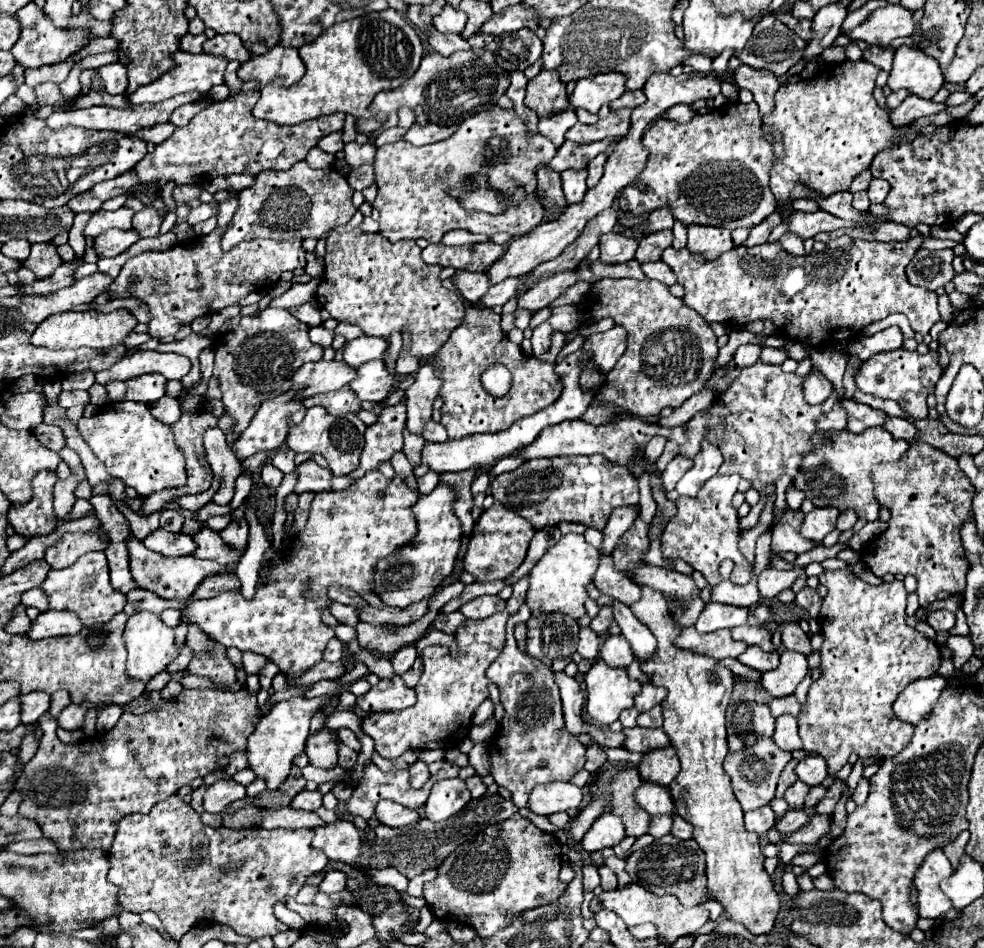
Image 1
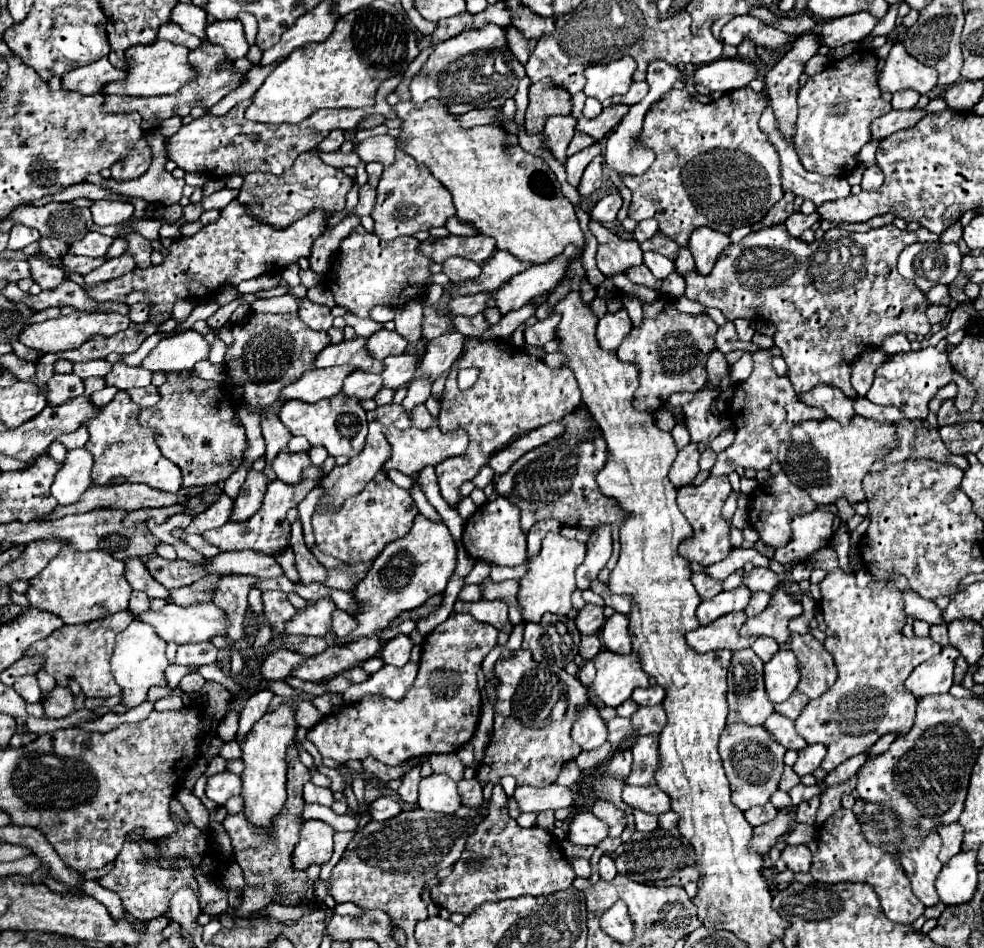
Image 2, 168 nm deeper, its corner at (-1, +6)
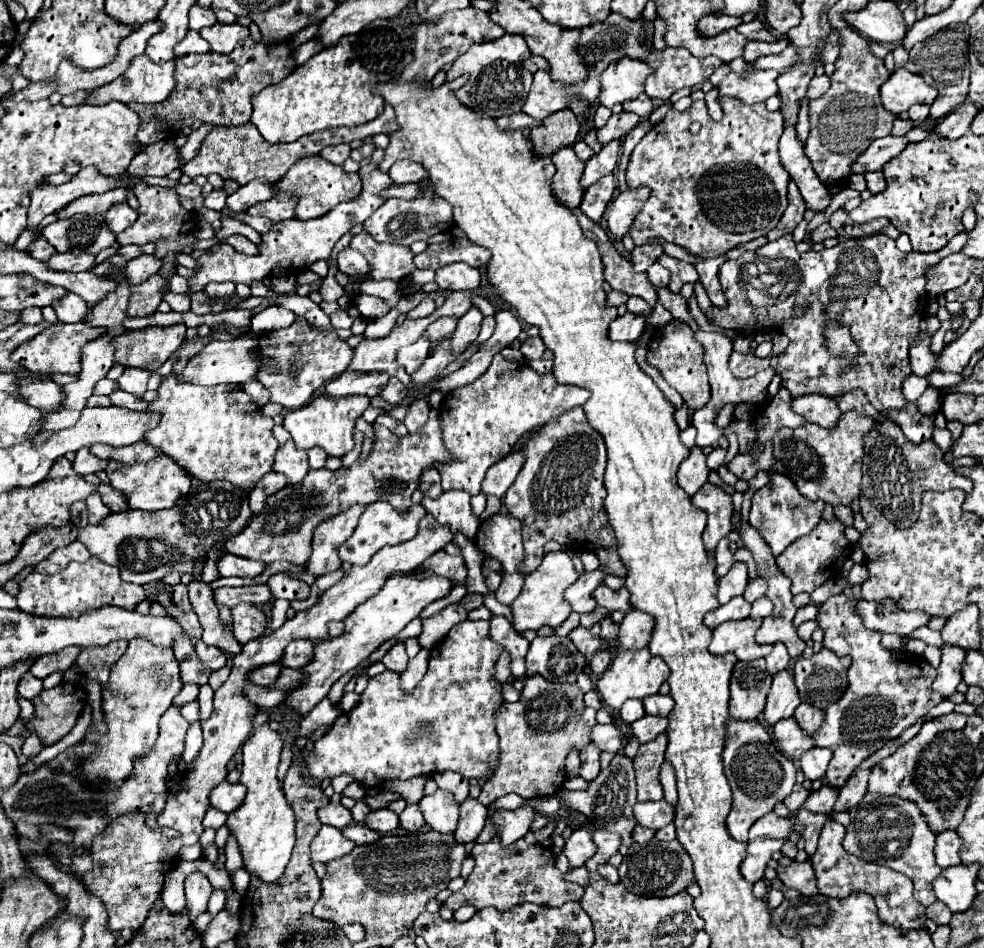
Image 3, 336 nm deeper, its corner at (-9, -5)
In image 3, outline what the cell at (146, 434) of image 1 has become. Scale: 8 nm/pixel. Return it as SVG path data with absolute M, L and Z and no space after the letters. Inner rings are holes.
M155 457L149 463L135 463L131 467L121 465L117 461L109 461L109 467L105 469L109 483L121 491L127 497L127 503L131 509L145 509L145 511L161 511L175 505L179 497L189 493L191 479L183 473L183 469L171 459L171 457Z

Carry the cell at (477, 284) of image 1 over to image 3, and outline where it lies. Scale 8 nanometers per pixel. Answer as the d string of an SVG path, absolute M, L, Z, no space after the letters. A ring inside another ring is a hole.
M453 263L435 271L435 283L443 291L465 291L477 289L481 283L481 275L475 267L465 263Z

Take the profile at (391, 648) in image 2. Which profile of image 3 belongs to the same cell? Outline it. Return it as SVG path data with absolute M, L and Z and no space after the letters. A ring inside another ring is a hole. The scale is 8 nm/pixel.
M395 643L395 645L385 653L385 657L383 657L381 661L385 663L387 669L397 671L397 673L403 673L403 671L407 669L407 661L409 661L403 643Z

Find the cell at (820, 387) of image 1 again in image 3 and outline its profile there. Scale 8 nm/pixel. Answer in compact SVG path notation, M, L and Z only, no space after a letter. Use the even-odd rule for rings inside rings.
M877 233L865 239L843 239L837 247L819 253L799 253L791 235L785 235L781 239L765 243L757 251L747 251L739 259L725 261L721 265L721 285L729 307L715 309L711 321L723 329L733 329L745 335L759 333L761 329L785 333L789 337L789 347L779 355L775 371L781 377L781 387L785 387L793 397L807 393L837 395L847 393L849 389L861 389L877 411L905 409L907 399L903 397L901 389L903 381L913 373L909 369L909 347L917 339L919 323L927 307L925 269L929 269L929 265L935 265L943 257L961 251L965 239L967 235L959 233L949 241L949 245L945 245L937 253L901 253L895 247L893 239ZM839 267L847 267L847 285L841 285L843 279L839 277ZM829 319L837 319L849 325L853 341L861 347L861 355L857 357L853 369L845 369L845 361L831 357L831 353L823 345L823 327Z

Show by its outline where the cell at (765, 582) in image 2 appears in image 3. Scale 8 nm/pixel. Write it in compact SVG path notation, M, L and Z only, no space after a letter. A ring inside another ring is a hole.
M757 577L757 579L749 581L749 585L747 585L743 597L745 597L749 603L753 603L755 599L759 599L759 597L765 595L765 589L767 589L767 581L761 579L761 577Z

